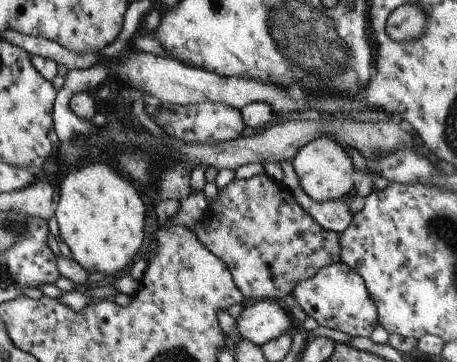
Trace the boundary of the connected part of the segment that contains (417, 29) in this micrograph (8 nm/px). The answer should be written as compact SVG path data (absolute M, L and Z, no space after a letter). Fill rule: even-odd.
M402 4L390 12L386 20L386 32L390 40L398 44L408 44L410 40L418 40L426 32L428 16L418 4Z

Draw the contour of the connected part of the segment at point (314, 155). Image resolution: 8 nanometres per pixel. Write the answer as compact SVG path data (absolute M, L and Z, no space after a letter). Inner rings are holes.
M323 136L316 138L316 140L311 140L306 146L298 150L291 163L296 176L298 176L298 182L300 182L302 190L316 202L342 198L354 186L354 180L352 180L354 166L352 166L352 162L350 162L350 158L344 152L344 147L341 146L340 142L336 142L330 137Z

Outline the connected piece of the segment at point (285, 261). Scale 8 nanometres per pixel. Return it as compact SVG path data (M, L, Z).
M266 173L253 176L249 179L234 178L234 180L224 188L220 188L217 194L217 199L212 202L208 202L208 206L203 212L202 219L198 220L198 222L194 224L193 232L197 234L198 240L201 240L202 244L204 244L210 252L213 252L217 257L221 257L221 259L229 265L229 268L233 273L233 279L236 281L237 287L244 293L247 303L258 301L259 299L280 301L285 296L292 294L295 287L299 287L310 279L313 279L321 268L329 267L330 264L341 262L342 236L340 236L340 232L324 230L324 228L322 228L322 226L320 226L320 224L318 224L318 222L316 222L316 220L314 220L314 218L310 216L304 208L302 208L301 204L297 198L294 197L294 194L289 190L287 185L273 180L266 175Z

